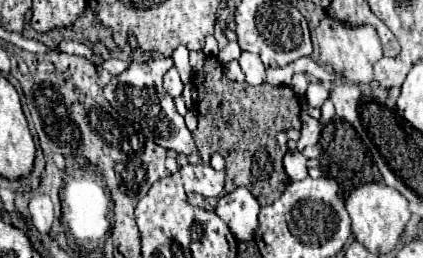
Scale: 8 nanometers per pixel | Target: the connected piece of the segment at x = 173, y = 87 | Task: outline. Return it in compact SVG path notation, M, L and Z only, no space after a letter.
M170 68L164 76L164 88L170 96L180 96L182 94L182 82L180 82L180 76L178 76L178 70L176 68Z

